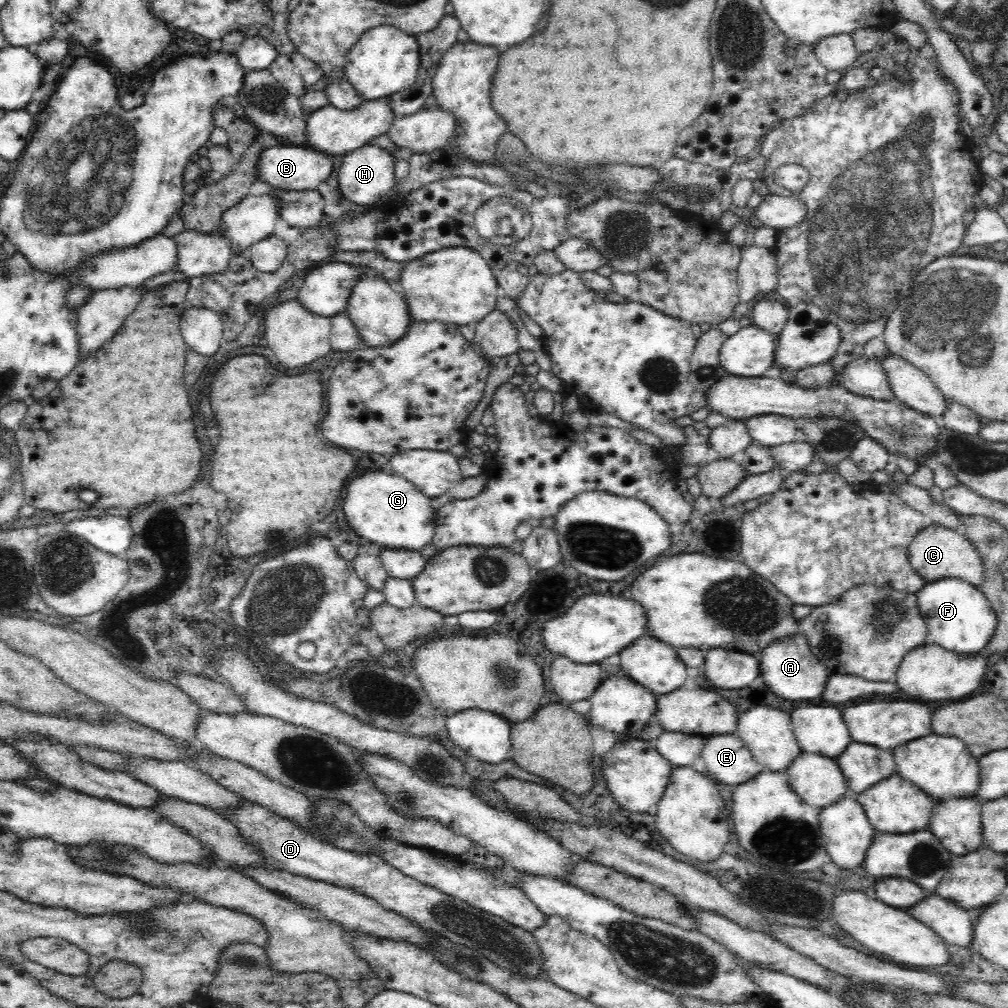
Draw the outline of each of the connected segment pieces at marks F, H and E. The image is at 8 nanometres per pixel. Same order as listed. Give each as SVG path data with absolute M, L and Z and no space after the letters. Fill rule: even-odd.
M959 578L925 583L917 592L918 611L927 626L925 644L937 644L952 652L974 654L983 651L995 632L996 614L980 588Z
M365 145L343 154L337 176L339 195L343 202L357 205L372 205L385 198L397 182L394 176L395 160L392 154L378 146Z
M735 733L705 737L701 758L707 775L722 784L740 784L764 770L764 765L754 758L751 750Z

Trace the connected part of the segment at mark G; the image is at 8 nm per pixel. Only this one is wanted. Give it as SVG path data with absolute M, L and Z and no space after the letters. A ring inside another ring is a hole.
M368 472L350 482L344 500L346 519L362 541L381 544L386 549L405 548L408 551L420 551L422 546L433 542L436 530L436 510L430 506L430 499L423 496L410 481L403 476L384 472Z

